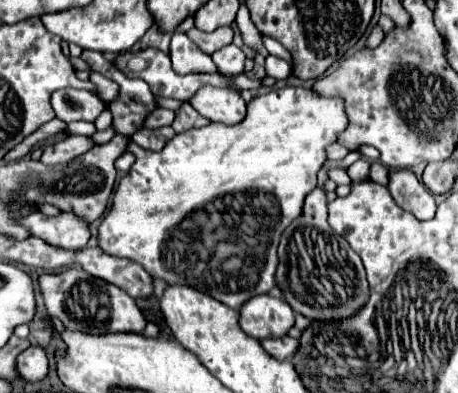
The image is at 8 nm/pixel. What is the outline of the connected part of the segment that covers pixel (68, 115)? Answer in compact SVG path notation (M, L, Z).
M59 89L51 95L51 105L55 117L71 123L71 121L95 121L99 113L105 109L105 103L91 91L85 89Z

